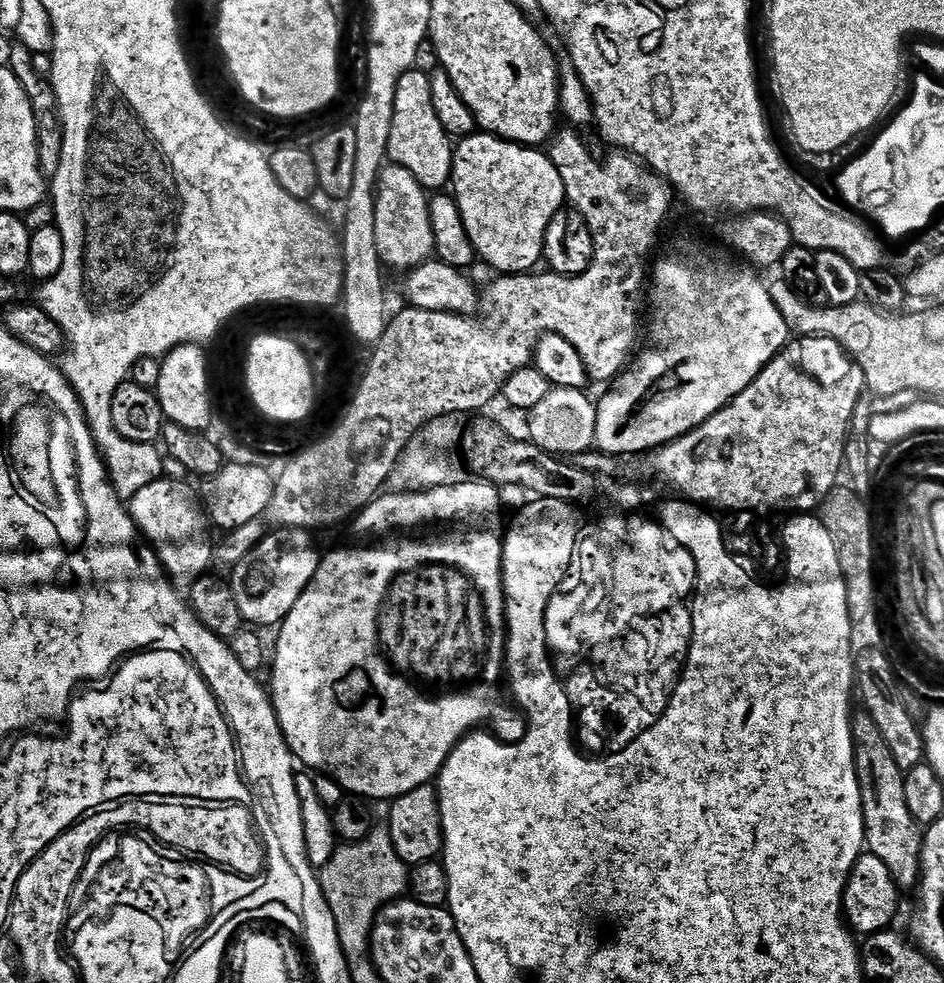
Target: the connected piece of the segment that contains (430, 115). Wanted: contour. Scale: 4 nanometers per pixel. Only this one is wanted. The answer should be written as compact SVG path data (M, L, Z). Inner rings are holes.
M419 70L408 72L398 82L387 155L391 163L403 166L404 171L415 177L425 190L444 190L452 178L454 144L435 113L432 83L430 77Z

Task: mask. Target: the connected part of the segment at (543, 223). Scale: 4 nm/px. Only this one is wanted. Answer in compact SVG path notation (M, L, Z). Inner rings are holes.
M473 134L465 136L459 142L464 146L464 156L476 156L472 164L476 164L476 172L472 172L472 180L468 184L460 184L460 188L468 188L468 192L476 192L476 212L468 212L468 220L476 216L487 228L476 228L472 232L472 244L475 251L486 258L487 263L504 264L504 260L496 260L496 252L516 252L520 260L508 260L508 268L515 273L531 273L541 259L542 252L538 247L543 245L547 228L561 215L560 207L565 207L564 179L557 161L551 160L539 147L527 144L516 144L513 140L502 140L491 134Z

